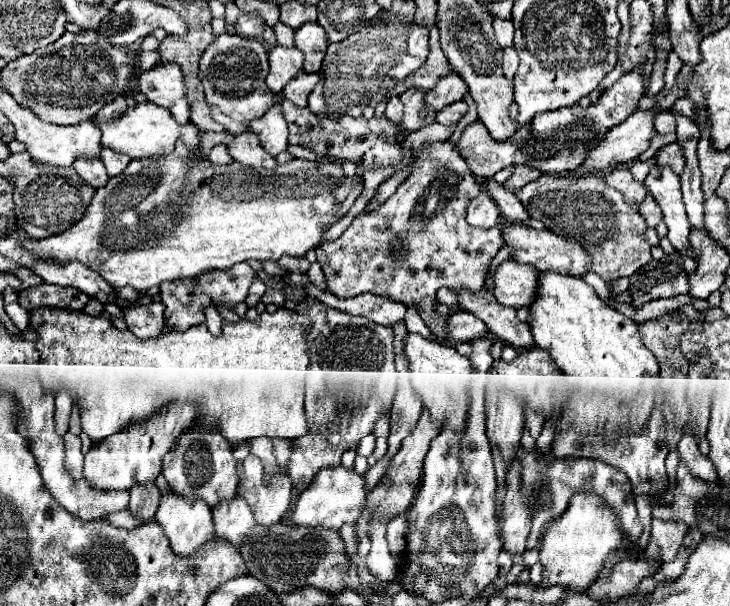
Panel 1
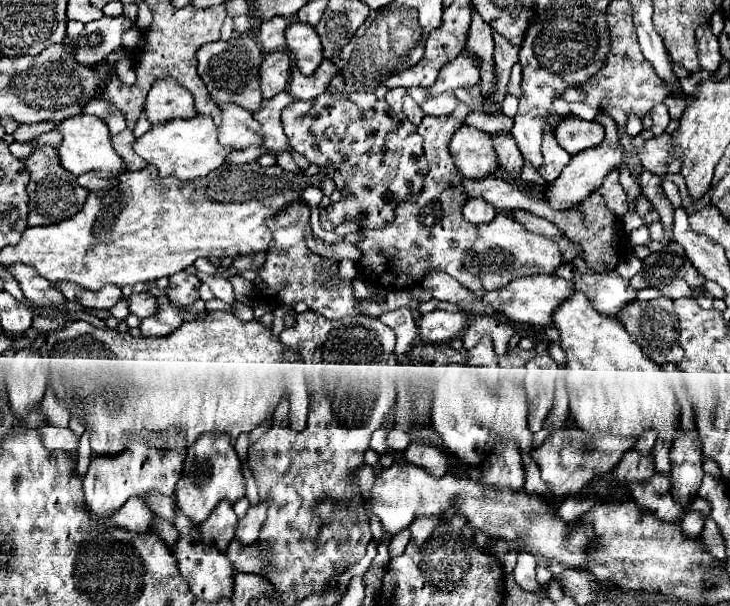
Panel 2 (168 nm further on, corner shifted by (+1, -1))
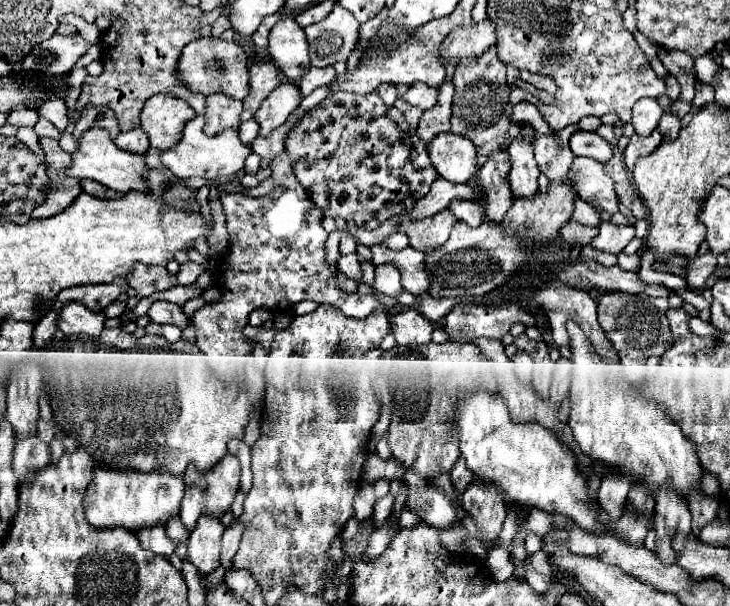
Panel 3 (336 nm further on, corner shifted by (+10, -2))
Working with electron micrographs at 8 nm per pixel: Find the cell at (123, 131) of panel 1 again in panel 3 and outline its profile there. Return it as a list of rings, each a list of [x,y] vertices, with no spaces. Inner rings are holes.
[[[196,116],[190,122],[186,122],[182,130],[182,138],[178,140],[178,146],[172,146],[170,150],[160,152],[160,160],[164,168],[168,168],[176,178],[192,178],[200,176],[206,180],[216,180],[222,176],[234,176],[238,170],[242,170],[246,156],[252,152],[250,146],[242,144],[236,130],[224,130],[218,136],[206,136],[202,132],[204,118]]]

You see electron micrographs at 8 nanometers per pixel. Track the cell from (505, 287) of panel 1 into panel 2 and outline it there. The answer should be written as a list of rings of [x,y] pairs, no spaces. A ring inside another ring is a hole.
[[[531,275],[531,277],[519,277],[511,281],[511,285],[497,289],[493,293],[485,293],[481,297],[483,303],[493,305],[493,309],[501,315],[505,315],[509,321],[515,323],[531,323],[531,325],[543,325],[553,327],[553,313],[559,309],[563,301],[567,301],[575,293],[573,281],[561,279],[557,275]]]

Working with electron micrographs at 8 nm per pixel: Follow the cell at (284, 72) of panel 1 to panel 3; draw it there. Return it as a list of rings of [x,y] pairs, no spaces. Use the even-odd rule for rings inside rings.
[[[272,62],[252,64],[250,66],[250,94],[244,100],[244,112],[240,114],[240,118],[242,120],[254,118],[264,98],[280,84],[282,84],[282,74]]]

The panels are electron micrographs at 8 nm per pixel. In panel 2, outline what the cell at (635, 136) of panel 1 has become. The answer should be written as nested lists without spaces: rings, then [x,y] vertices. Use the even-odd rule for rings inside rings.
[[[607,141],[595,149],[585,149],[583,153],[577,153],[571,157],[569,165],[561,171],[561,175],[555,181],[547,183],[547,189],[543,191],[545,199],[549,201],[549,205],[553,209],[559,209],[559,211],[573,209],[601,185],[603,177],[611,169],[617,169],[621,165],[621,161],[625,161],[625,159],[627,159],[627,155],[625,155],[623,147],[611,147],[611,145],[607,145]]]

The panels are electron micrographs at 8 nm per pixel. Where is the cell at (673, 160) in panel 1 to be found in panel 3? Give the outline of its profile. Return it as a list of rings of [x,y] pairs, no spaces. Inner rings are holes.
[[[654,130],[654,132],[652,132],[650,136],[646,136],[646,138],[634,134],[634,136],[630,138],[630,144],[628,144],[626,150],[624,150],[624,162],[626,162],[626,166],[632,170],[634,164],[636,164],[636,160],[652,154],[652,152],[660,146],[660,142],[662,142],[662,134],[660,134],[658,130]]]

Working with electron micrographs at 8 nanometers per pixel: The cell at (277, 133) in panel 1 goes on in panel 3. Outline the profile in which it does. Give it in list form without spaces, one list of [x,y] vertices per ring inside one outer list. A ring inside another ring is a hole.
[[[280,84],[258,108],[254,120],[260,124],[260,136],[268,138],[268,134],[272,134],[272,130],[276,130],[278,126],[282,126],[286,122],[286,118],[290,116],[290,112],[294,112],[300,106],[302,98],[300,98],[300,90],[296,84]]]

